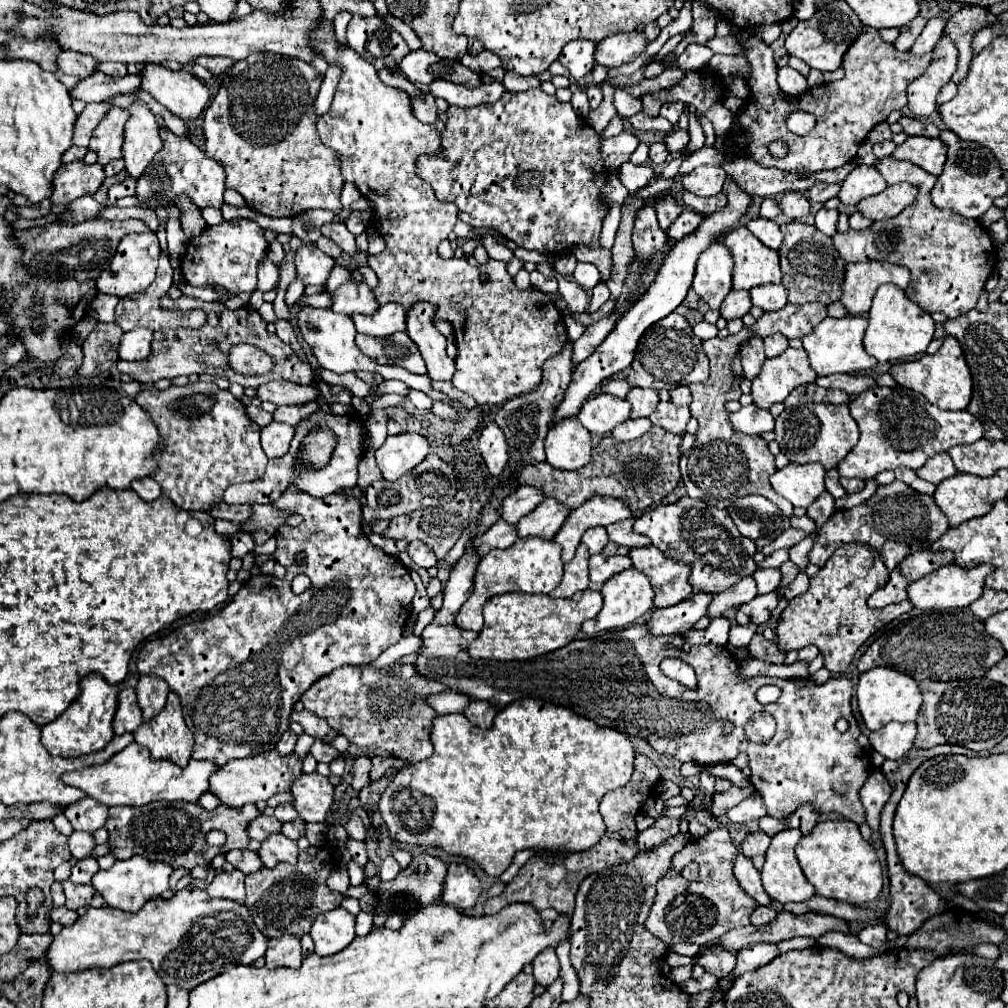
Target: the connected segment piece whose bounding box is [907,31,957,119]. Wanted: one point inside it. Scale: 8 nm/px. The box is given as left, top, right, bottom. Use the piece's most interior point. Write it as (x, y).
(922, 92)

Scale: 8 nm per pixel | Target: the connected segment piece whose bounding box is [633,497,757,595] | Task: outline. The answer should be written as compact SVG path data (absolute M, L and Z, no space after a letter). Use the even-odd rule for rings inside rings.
M681 497L677 503L671 505L661 505L653 511L647 511L645 515L637 517L633 523L633 529L641 535L647 535L653 545L657 549L661 549L667 557L673 557L677 561L683 561L691 567L691 575L689 575L689 583L695 591L703 591L703 593L717 593L717 591L725 591L731 585L735 585L741 577L753 575L757 569L757 563L753 561L755 555L755 541L743 537L735 523L731 521L731 517L727 515L727 509L717 509L717 507L707 507L701 499L691 499L691 497Z

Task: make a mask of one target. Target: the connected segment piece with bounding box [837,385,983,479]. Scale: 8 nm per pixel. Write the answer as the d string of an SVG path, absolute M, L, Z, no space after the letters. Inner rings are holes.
M873 387L859 393L851 405L851 417L857 421L861 439L849 455L837 465L841 477L873 479L885 469L909 467L917 471L933 455L955 445L969 445L983 437L983 425L967 411L943 411L919 393L905 387ZM911 397L911 403L909 403Z

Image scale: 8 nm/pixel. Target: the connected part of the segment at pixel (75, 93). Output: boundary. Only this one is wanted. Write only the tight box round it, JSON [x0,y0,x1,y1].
[69,73,139,103]

